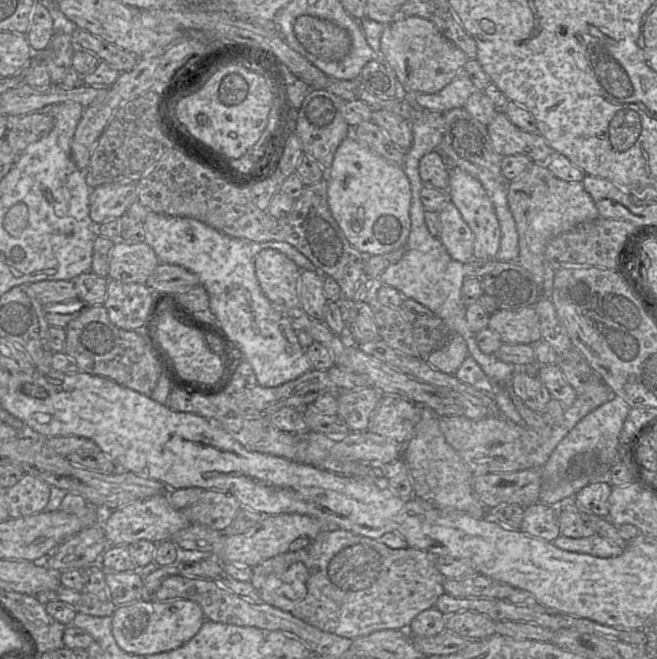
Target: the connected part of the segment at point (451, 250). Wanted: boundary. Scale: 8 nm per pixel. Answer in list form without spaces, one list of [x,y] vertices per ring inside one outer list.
[[[450,201],[439,212],[440,241],[452,259],[463,264],[473,259],[474,235],[457,207]]]

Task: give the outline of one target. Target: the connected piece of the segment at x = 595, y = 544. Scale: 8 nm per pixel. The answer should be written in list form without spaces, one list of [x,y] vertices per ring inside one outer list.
[[[596,533],[584,538],[571,538],[560,535],[552,543],[562,550],[586,553],[601,558],[616,557],[623,552],[622,548]]]

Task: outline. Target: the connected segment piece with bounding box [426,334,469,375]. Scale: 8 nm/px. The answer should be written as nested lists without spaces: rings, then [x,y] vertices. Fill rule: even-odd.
[[[452,334],[441,348],[426,356],[426,361],[442,372],[454,375],[467,356],[469,352],[464,338]]]

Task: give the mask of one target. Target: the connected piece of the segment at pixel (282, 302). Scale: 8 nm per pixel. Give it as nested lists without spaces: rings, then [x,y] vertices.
[[[263,249],[254,265],[259,285],[275,307],[300,307],[298,280],[302,270],[290,258],[275,249]]]

